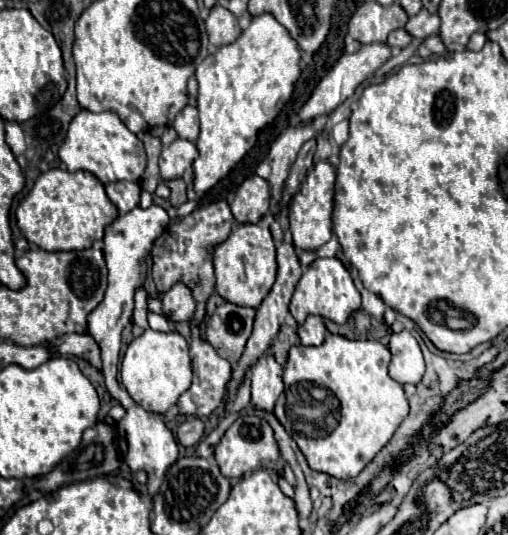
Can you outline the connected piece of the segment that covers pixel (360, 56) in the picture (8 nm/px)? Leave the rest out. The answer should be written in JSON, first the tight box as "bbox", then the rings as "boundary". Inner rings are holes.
{"bbox":[300,44,392,120],"boundary":[[[366,44],[362,46],[356,54],[350,54],[350,56],[342,56],[338,60],[338,64],[320,80],[320,84],[316,86],[316,90],[312,92],[310,100],[304,104],[304,108],[300,110],[300,118],[302,120],[314,120],[318,116],[324,116],[324,114],[330,114],[340,102],[344,102],[346,98],[350,98],[356,90],[356,86],[360,82],[364,82],[366,78],[370,78],[384,62],[388,62],[388,58],[392,56],[392,50],[388,44]]]}

